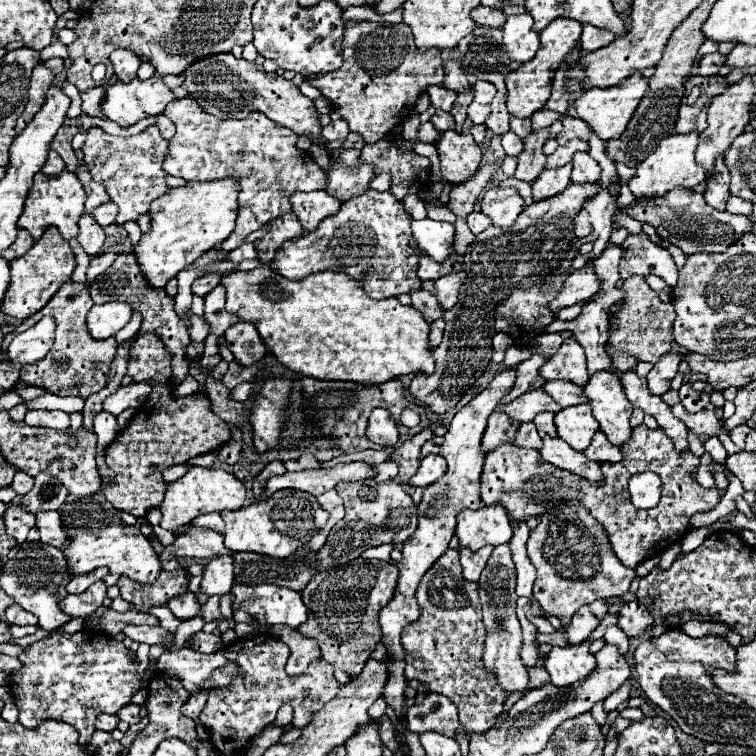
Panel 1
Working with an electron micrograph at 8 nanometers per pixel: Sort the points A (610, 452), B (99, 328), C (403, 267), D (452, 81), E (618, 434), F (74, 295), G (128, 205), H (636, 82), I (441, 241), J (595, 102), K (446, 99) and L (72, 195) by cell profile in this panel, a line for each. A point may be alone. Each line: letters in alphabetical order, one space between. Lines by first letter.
A
B
C
D
E
F
G
H J
I
K
L

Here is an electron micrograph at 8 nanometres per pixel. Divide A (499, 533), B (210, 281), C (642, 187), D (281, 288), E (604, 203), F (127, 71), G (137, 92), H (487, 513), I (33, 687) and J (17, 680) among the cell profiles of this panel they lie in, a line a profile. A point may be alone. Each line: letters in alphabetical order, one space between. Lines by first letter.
A H
B
C
D
E
F
G
I J

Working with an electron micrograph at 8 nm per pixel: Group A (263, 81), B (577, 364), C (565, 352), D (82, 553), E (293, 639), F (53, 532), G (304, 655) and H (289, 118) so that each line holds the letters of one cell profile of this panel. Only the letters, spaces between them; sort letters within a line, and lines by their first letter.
A H
B C
D
E G
F

